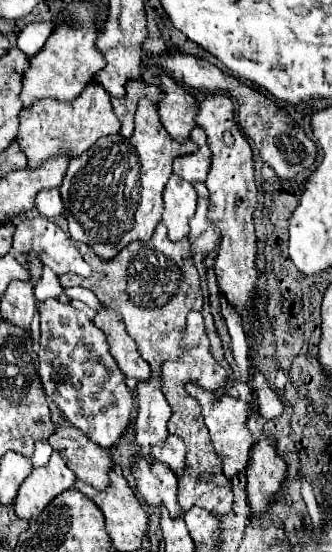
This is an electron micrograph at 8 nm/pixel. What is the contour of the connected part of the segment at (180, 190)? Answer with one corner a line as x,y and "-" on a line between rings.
170,175
166,189
164,189
164,213
162,223
168,229
170,241
180,241
186,237
188,219
196,211
196,191
186,183
184,179
178,179
176,175

